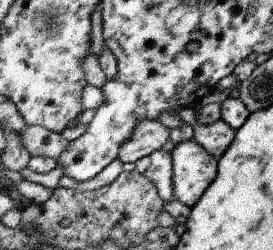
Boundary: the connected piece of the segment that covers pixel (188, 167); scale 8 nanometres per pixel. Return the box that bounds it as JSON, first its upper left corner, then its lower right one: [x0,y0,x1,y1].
[169,140,218,207]

